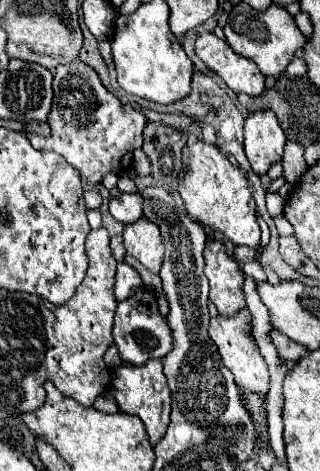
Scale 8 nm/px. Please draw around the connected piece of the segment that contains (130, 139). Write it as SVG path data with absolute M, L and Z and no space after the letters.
M80 60L56 68L52 88L52 108L74 106L74 116L70 114L70 110L60 108L60 120L50 120L52 134L48 138L26 134L32 146L36 150L58 152L76 170L80 170L80 174L90 184L100 184L102 178L110 172L126 172L132 166L132 152L142 146L142 130L146 126L144 114L134 110L130 104L122 104L116 96L112 96L102 86L98 74Z

